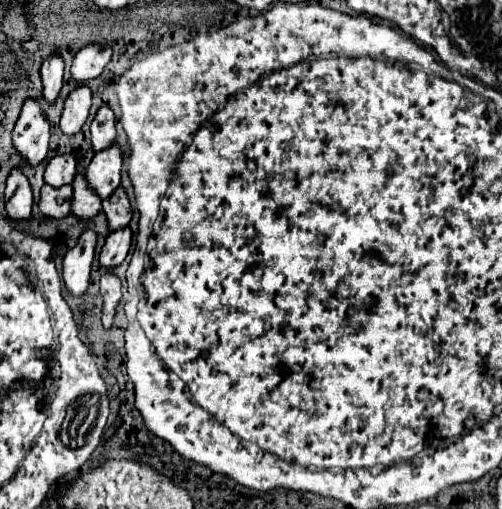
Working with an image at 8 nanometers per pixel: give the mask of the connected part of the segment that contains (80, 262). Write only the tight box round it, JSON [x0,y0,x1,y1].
[63,228,97,294]

